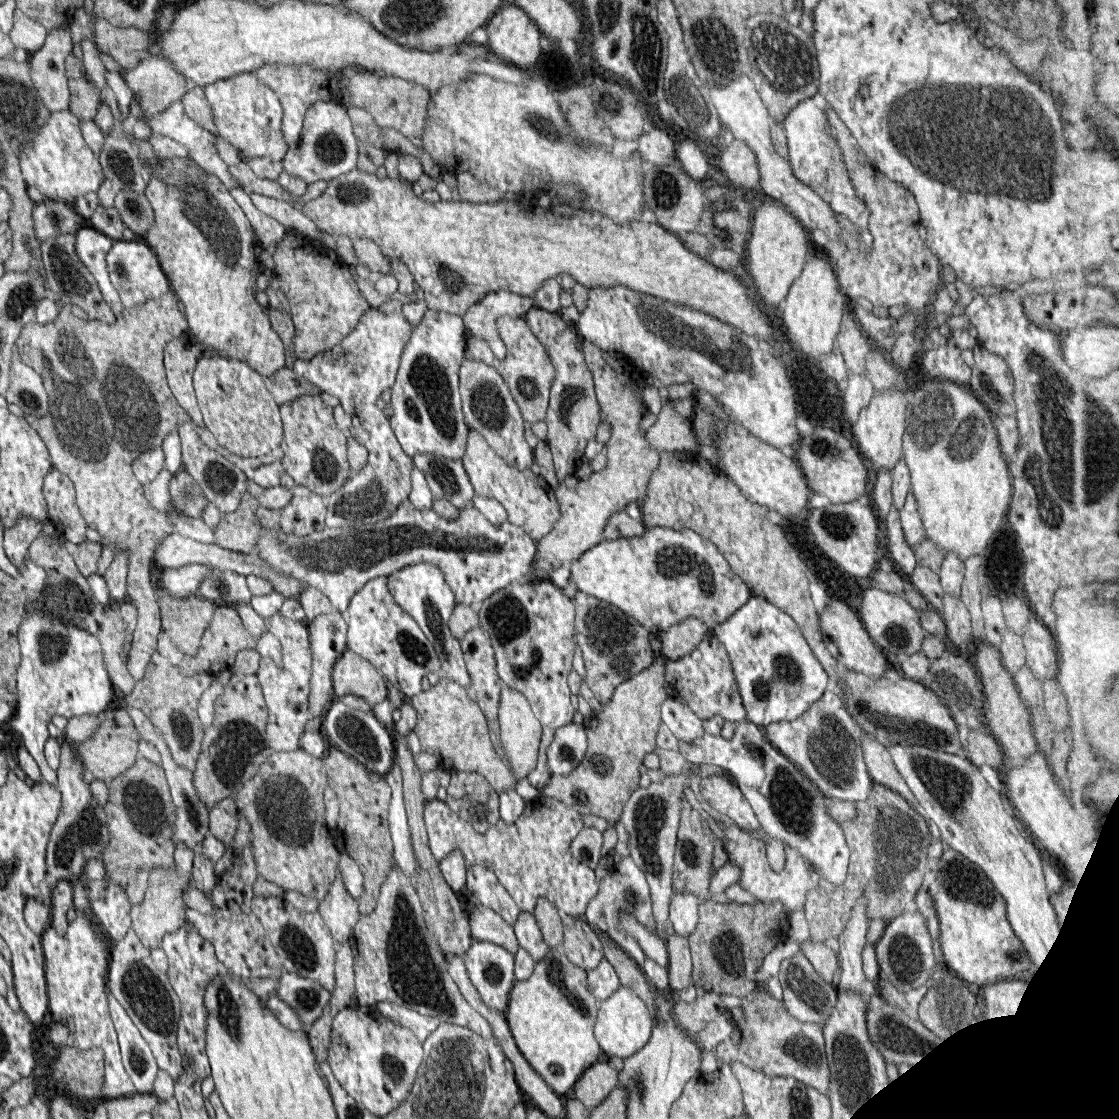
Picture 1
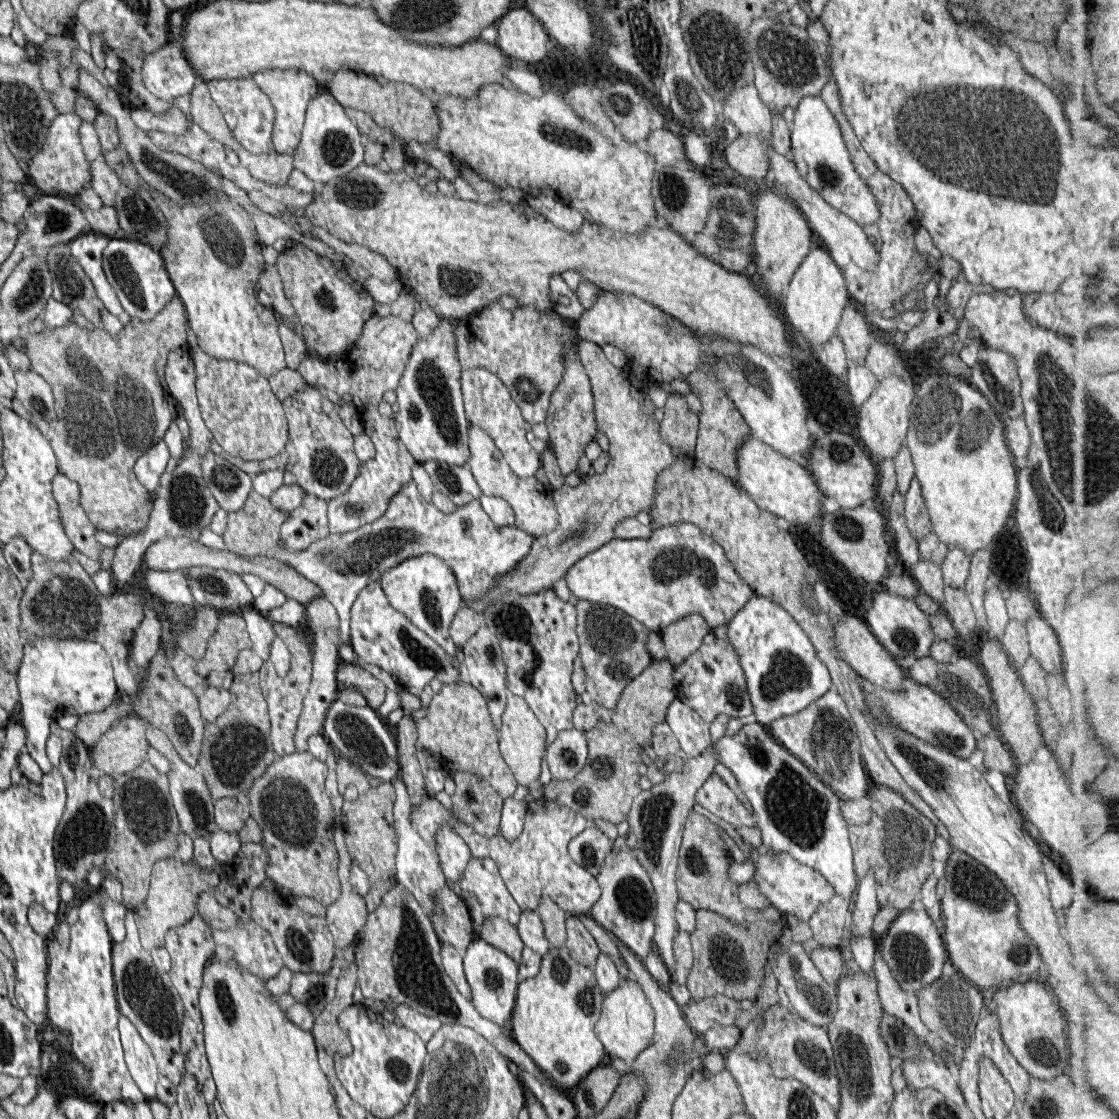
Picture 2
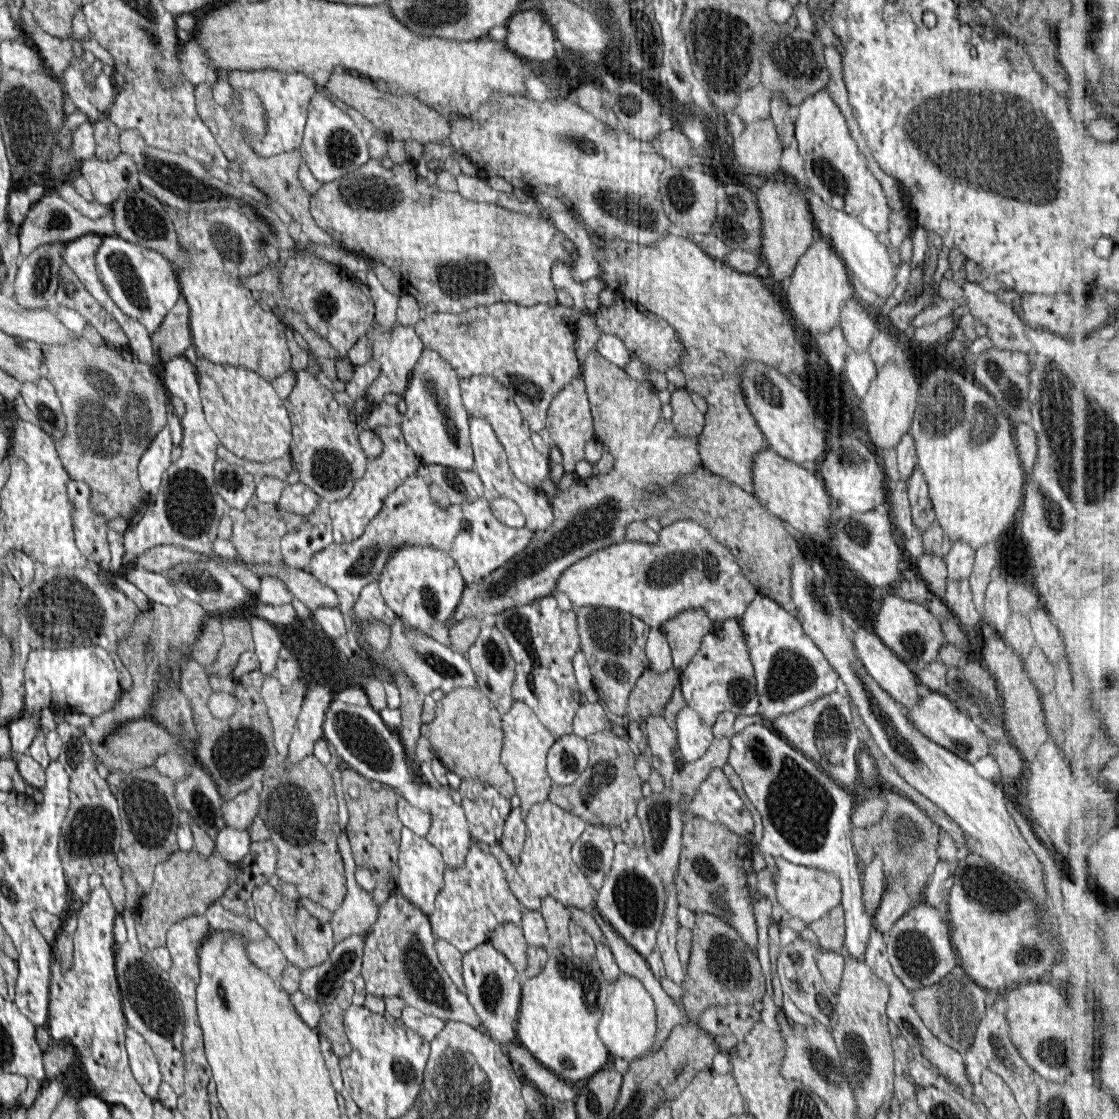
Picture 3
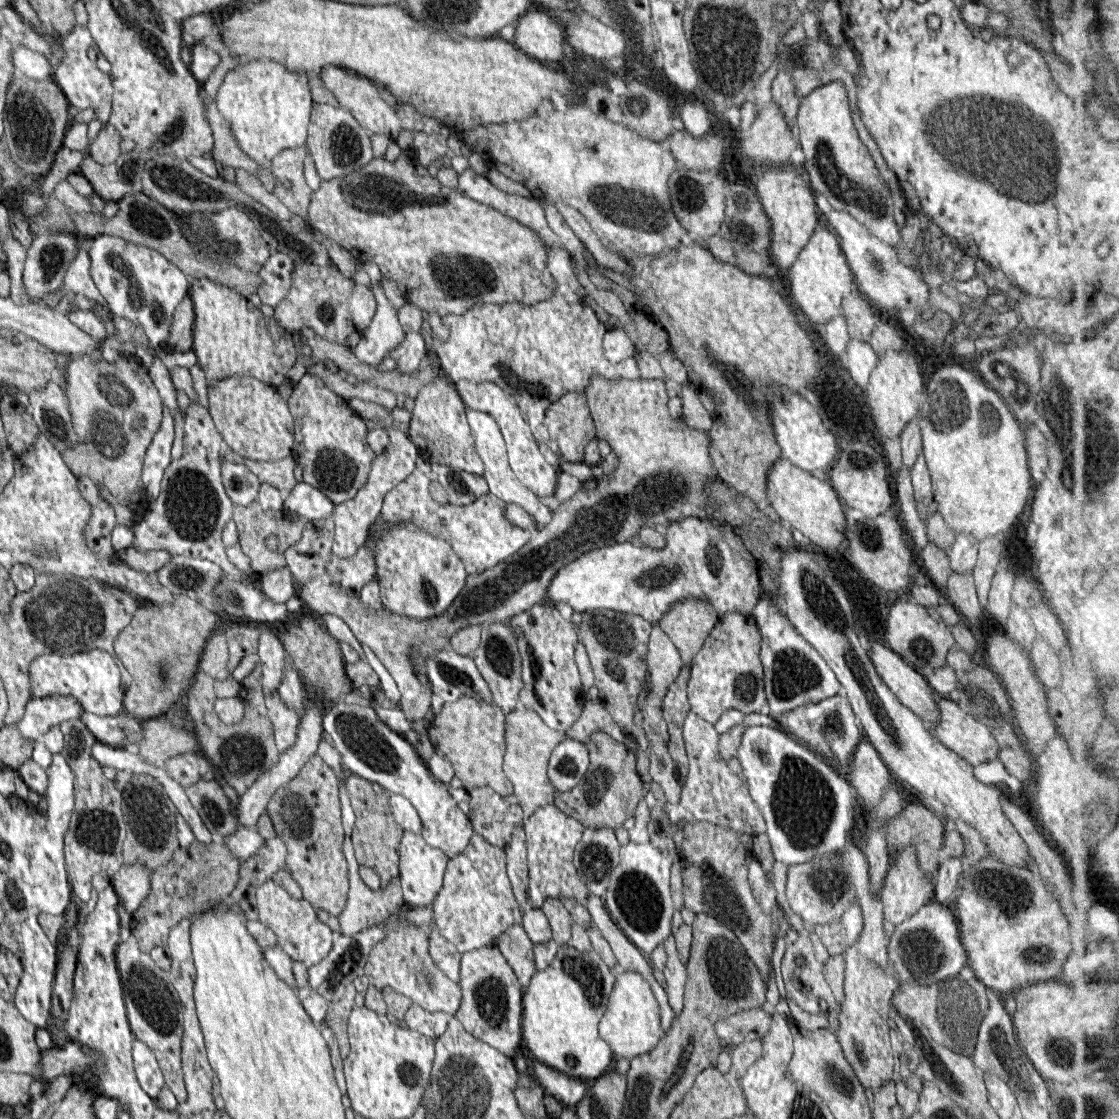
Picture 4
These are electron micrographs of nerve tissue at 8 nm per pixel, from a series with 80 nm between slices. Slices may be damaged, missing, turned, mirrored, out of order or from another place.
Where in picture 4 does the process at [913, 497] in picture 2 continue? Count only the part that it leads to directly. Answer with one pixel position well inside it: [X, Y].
[922, 488]

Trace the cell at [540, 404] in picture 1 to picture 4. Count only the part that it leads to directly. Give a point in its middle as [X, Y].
[538, 352]

